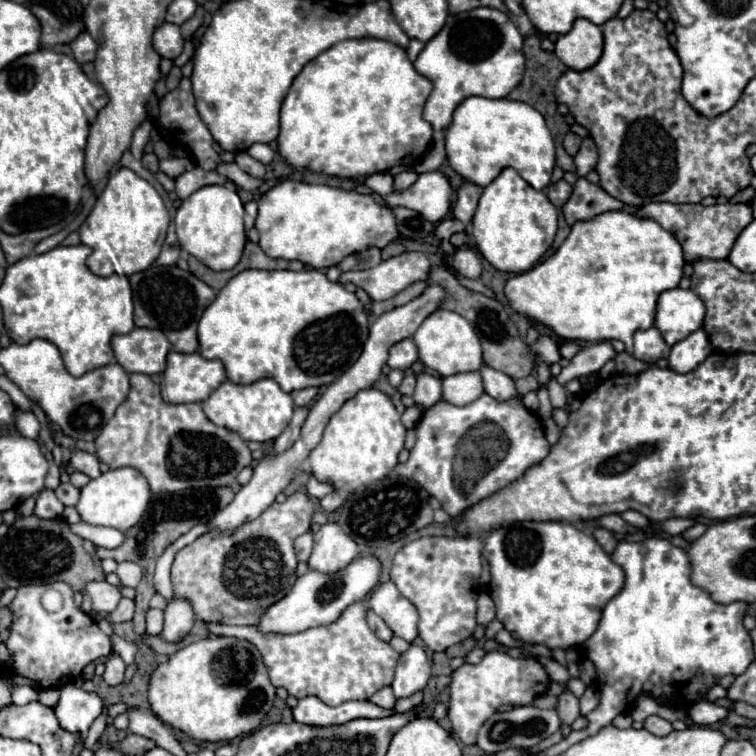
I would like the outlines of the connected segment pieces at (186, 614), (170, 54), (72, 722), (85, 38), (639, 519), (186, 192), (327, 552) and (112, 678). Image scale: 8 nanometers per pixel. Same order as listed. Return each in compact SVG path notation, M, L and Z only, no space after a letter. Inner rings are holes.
M172 598L164 610L162 638L168 642L180 642L194 626L194 608L186 598Z
M164 22L156 32L154 32L154 48L162 58L174 60L184 46L184 38L180 34L180 26Z
M72 684L60 690L60 700L54 706L60 726L74 734L86 734L92 722L102 714L102 700L96 692L86 692Z
M82 32L72 44L72 54L74 54L74 60L78 64L86 64L86 62L92 62L96 58L96 42L92 40L92 36L88 32Z
M628 510L628 512L622 512L620 514L628 524L636 526L636 528L644 528L644 524L648 524L648 518L642 516L640 512L634 512L634 510Z
M192 168L176 178L176 194L180 200L186 200L192 192L208 186L208 184L226 184L228 180L218 172L206 172L202 168Z
M324 524L314 534L314 552L308 560L308 570L336 574L356 558L356 542L348 538L338 524Z
M114 654L108 662L106 662L106 672L104 672L104 682L108 686L118 686L124 678L124 670L126 670L126 664L122 662L122 658L118 654Z

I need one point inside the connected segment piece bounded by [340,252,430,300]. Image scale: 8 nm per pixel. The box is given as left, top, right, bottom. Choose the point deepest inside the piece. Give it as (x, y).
(383, 281)

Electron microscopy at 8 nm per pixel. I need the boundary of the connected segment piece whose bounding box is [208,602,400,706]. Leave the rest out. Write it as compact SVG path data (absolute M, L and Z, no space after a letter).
M350 604L336 622L328 626L308 628L292 636L264 636L254 626L226 626L208 624L216 636L234 636L252 642L264 660L270 682L284 686L296 698L318 696L326 704L338 706L348 700L366 700L394 680L394 668L400 654L384 640L380 640L366 622L366 604Z

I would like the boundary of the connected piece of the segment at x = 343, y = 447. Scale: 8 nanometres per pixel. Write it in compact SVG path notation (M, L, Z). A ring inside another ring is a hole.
M376 388L360 390L330 418L320 444L308 456L308 466L320 482L352 494L386 478L394 470L398 454L404 448L404 434L406 428L388 396Z

